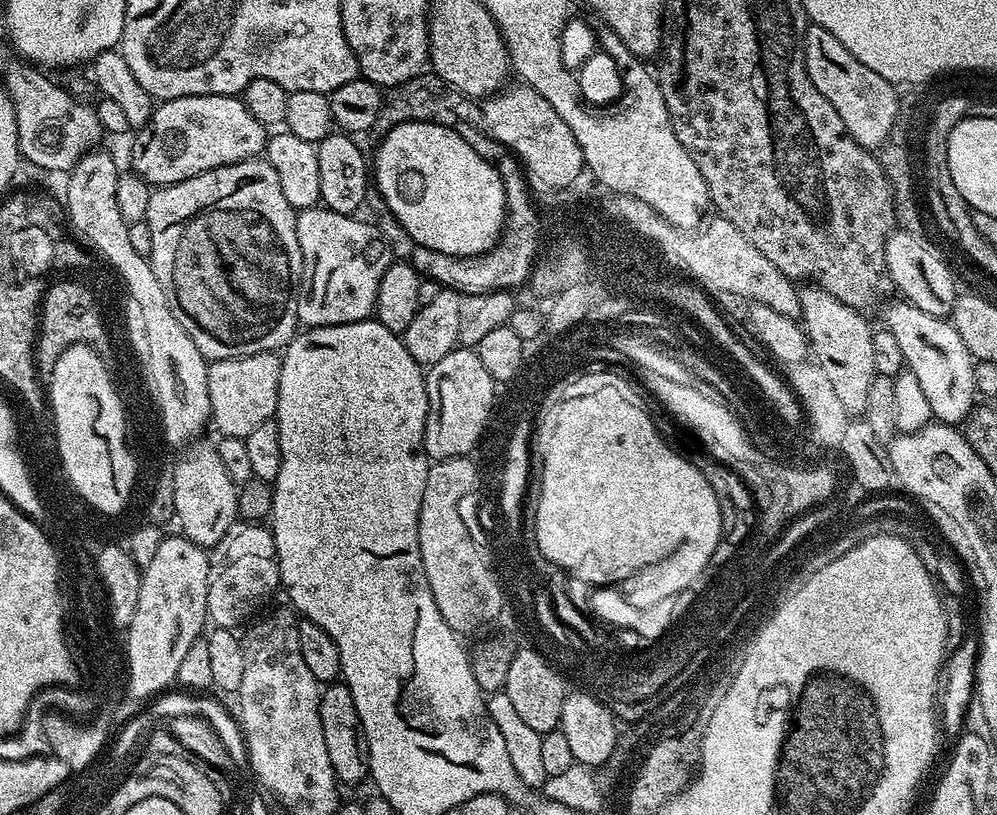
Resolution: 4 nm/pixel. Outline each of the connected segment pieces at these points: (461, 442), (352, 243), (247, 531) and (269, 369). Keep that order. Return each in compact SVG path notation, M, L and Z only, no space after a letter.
M457 346L446 358L434 362L427 369L424 377L428 413L424 427L424 452L429 458L437 455L454 456L456 452L468 452L472 448L472 440L476 440L476 432L480 432L480 424L484 424L484 416L488 416L488 400L492 400L493 386L485 382L485 367L482 358L478 358L475 347Z
M323 206L305 208L297 215L298 246L302 250L304 269L300 275L300 286L296 289L296 318L305 329L358 322L369 319L375 313L378 286L390 263L389 248L381 229L375 223L367 224L364 220L356 219L360 218L355 215L338 214Z
M237 520L226 530L226 534L209 551L207 574L207 600L209 621L219 628L237 629L264 600L279 589L280 571L277 566L276 547L271 531L255 521Z
M259 352L229 360L214 360L208 366L208 389L210 390L211 423L216 424L220 436L250 434L262 422L273 419L278 402L278 378L280 356L276 352Z

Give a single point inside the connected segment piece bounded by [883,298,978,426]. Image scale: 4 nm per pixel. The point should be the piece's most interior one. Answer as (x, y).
(932, 349)

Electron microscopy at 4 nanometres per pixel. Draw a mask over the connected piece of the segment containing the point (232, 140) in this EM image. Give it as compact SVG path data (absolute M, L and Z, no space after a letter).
M187 96L165 100L155 105L152 121L146 130L135 133L136 145L132 148L131 171L141 176L149 186L163 186L194 178L211 168L233 164L239 160L259 157L266 148L266 128L246 110L243 99L234 96Z

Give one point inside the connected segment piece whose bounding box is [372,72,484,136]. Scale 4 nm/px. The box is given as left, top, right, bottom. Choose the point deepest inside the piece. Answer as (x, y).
(425, 97)

